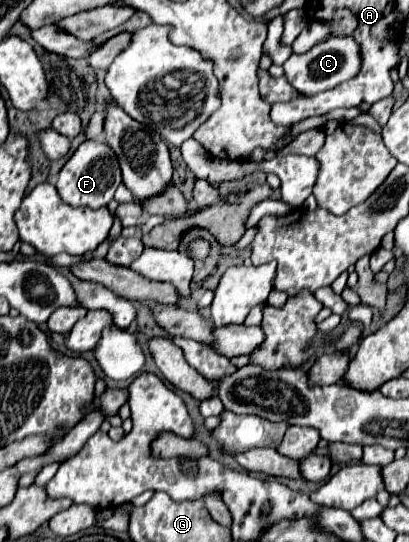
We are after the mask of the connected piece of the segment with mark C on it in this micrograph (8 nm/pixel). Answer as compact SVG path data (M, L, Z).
M346 35L346 37L330 37L330 39L322 41L322 43L316 43L306 53L290 55L288 61L284 63L284 75L290 81L290 85L294 89L298 89L300 93L316 95L316 93L326 91L326 89L304 89L304 87L328 87L328 89L334 89L342 81L348 81L348 79L356 77L360 73L360 67L362 67L360 45L356 43L356 39L352 35Z

